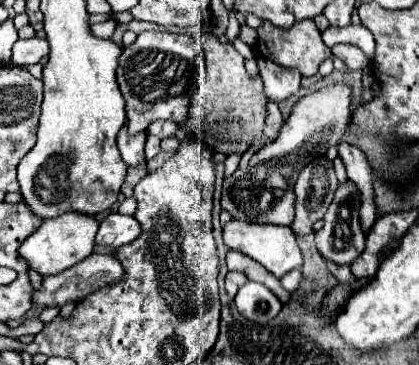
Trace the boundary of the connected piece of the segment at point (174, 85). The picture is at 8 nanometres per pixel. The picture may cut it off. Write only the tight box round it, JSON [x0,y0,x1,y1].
[116,31,206,133]

